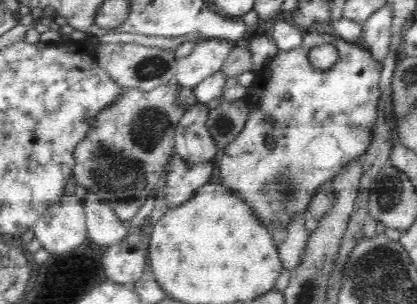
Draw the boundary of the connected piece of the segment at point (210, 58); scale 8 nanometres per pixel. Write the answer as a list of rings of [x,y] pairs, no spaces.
[[[199,39],[189,55],[176,59],[175,81],[194,89],[203,79],[220,71],[230,51],[231,45],[225,39]]]

